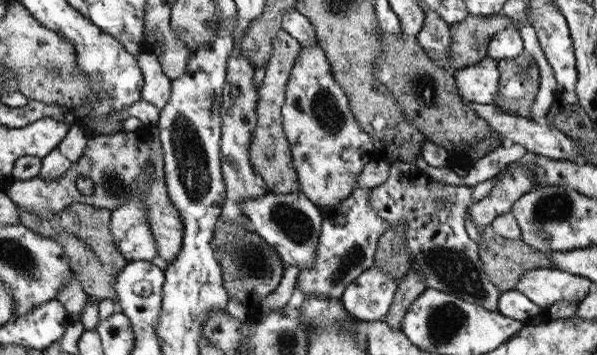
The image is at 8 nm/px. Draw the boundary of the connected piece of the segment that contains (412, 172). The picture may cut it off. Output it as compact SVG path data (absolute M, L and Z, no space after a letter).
M400 161L389 166L389 176L382 185L371 189L371 203L397 233L406 235L405 243L399 242L399 246L409 255L411 269L423 275L428 288L499 312L498 300L503 292L484 272L479 244L470 239L465 229L472 194L472 186L440 183L416 164Z

